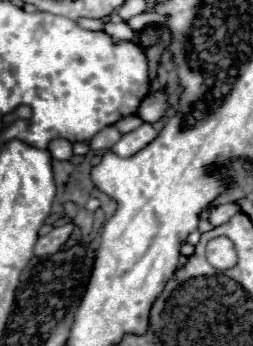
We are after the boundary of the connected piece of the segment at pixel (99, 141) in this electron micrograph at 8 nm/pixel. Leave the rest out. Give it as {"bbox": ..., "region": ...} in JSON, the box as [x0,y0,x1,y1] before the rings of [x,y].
{"bbox":[90,126,120,152],"region":[[[108,126],[104,130],[100,130],[92,140],[90,140],[90,148],[92,150],[98,150],[98,152],[104,152],[104,150],[110,150],[112,144],[116,144],[116,140],[120,140],[120,132],[116,126]]]}

